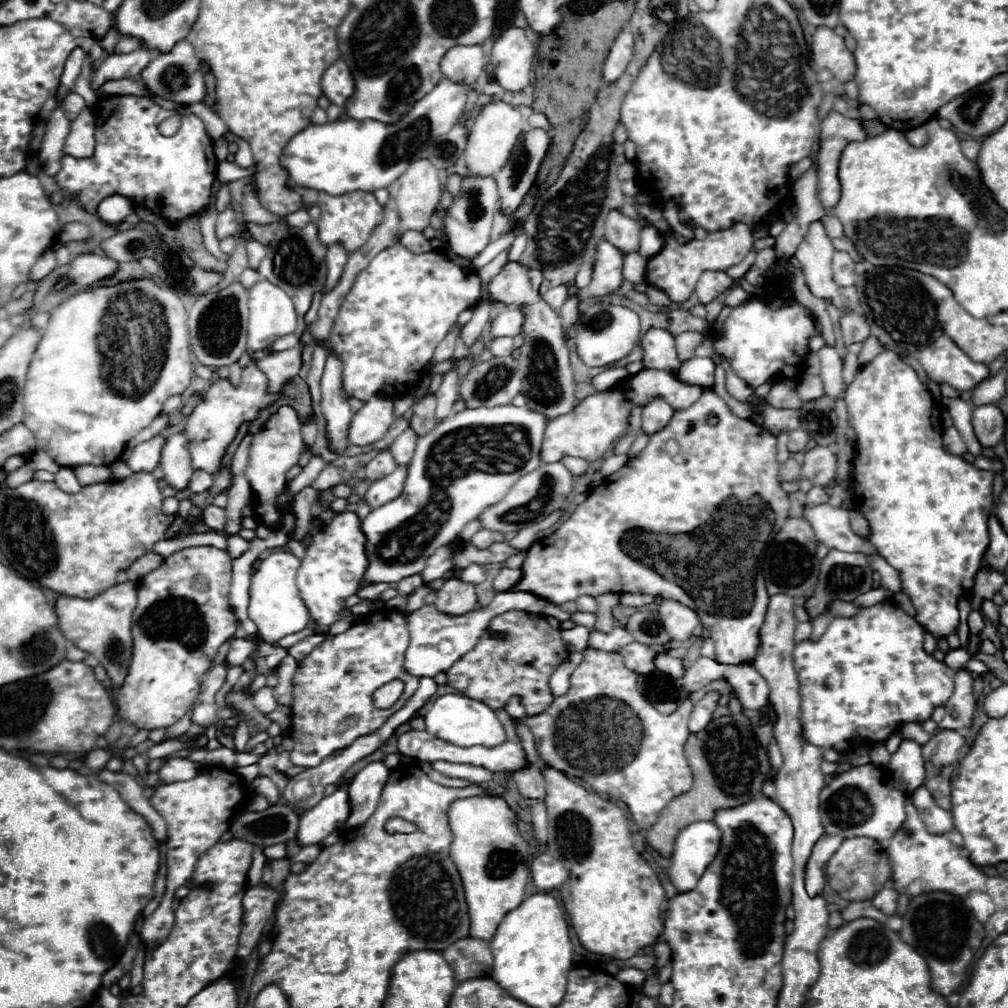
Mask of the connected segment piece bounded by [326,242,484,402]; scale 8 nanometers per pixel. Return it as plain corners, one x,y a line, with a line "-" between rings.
400,242
382,250
356,276
326,340
326,350
342,360
346,394
366,402
376,394
398,398
412,392
458,314
482,296
478,276
460,270
442,252
414,254

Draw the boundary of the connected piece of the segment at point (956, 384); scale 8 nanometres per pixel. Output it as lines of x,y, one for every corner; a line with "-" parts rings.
946,334
916,352
916,360
922,364
930,380
946,382
958,392
974,390
990,372
986,364
972,362

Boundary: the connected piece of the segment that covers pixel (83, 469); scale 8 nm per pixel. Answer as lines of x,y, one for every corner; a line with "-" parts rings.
78,466
76,476
82,486
96,484
96,482
108,482
112,476
112,468
110,466

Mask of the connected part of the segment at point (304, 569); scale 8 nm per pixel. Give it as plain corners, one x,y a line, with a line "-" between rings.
352,512
334,514
334,520
312,538
302,566
298,568
296,584
316,626
316,634
326,634
330,630
344,610
344,600
360,588
362,572
366,570
366,554
362,552
364,542
360,520

